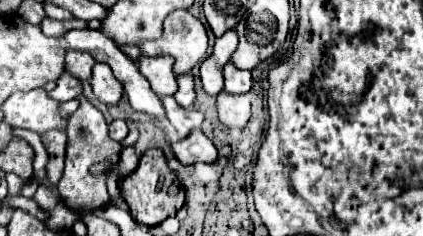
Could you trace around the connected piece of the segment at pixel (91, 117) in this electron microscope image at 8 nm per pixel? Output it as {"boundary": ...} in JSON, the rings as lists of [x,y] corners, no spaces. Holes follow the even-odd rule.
{"boundary":[[[79,96],[81,106],[73,116],[73,124],[69,124],[69,142],[67,142],[67,156],[65,156],[65,172],[63,178],[59,180],[59,194],[61,200],[65,202],[65,206],[69,206],[73,212],[79,210],[99,210],[105,204],[109,204],[109,192],[107,192],[107,174],[111,170],[115,170],[121,162],[121,142],[115,142],[109,136],[107,130],[107,122],[103,118],[103,114],[89,104],[89,100],[85,96]],[[77,128],[85,128],[89,132],[89,136],[85,136],[85,140],[77,140],[77,136],[73,136],[73,132],[77,132]],[[95,164],[107,164],[107,168],[101,174],[91,174],[91,166]]]}

